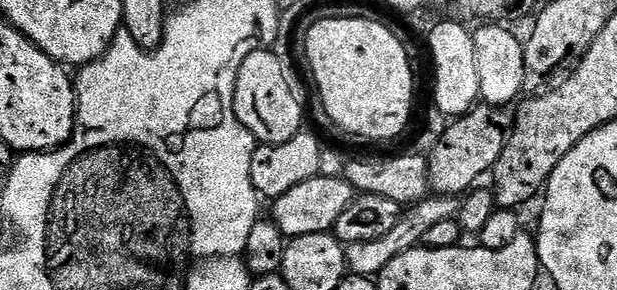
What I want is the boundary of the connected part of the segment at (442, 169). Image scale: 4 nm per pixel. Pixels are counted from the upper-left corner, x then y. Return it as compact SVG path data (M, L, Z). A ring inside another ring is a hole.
M478 104L446 125L444 136L427 154L429 189L433 194L464 195L480 183L477 181L484 174L486 177L492 171L505 147L507 127L511 122L510 115L505 113L504 109Z

